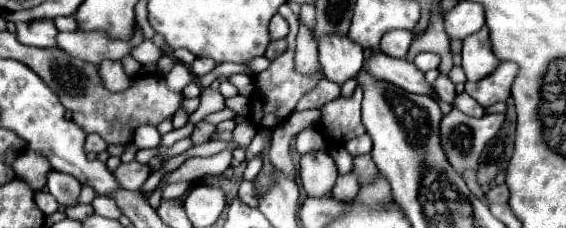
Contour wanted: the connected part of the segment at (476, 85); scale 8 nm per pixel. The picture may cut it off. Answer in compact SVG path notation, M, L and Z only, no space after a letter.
M503 62L493 76L485 76L479 82L465 82L465 92L471 94L483 108L487 108L511 96L511 86L517 72L519 66L515 62Z

